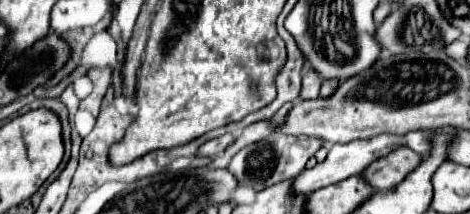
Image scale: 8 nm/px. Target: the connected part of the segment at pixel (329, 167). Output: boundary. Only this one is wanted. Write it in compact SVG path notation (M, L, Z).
M409 132L409 134L403 134L403 136L379 134L377 138L369 138L369 140L357 140L357 142L349 142L349 144L333 144L327 158L325 158L325 162L317 164L311 170L303 170L295 178L293 190L295 190L295 194L311 194L313 190L319 190L319 188L325 188L329 184L341 182L341 180L345 180L349 176L361 174L371 162L375 162L377 158L381 158L385 154L391 154L393 150L397 150L397 146L409 146L413 152L421 154L421 156L427 156L431 152L431 138L435 134L437 132Z

